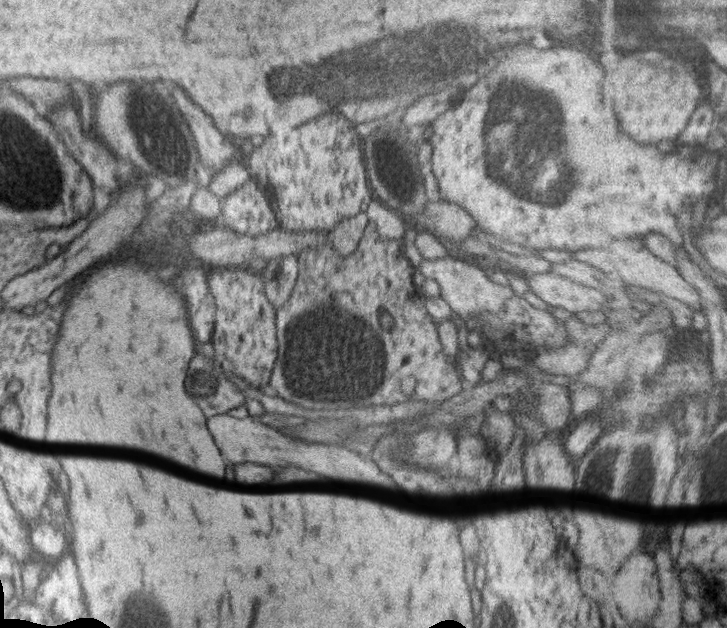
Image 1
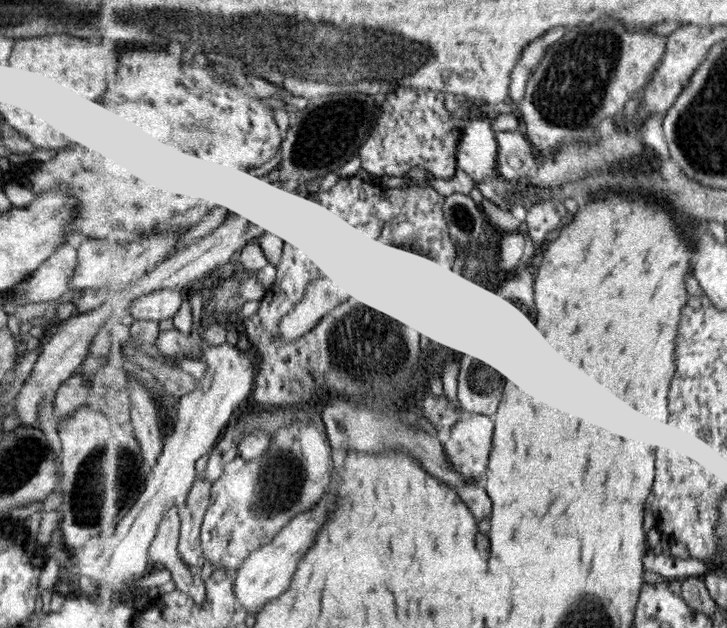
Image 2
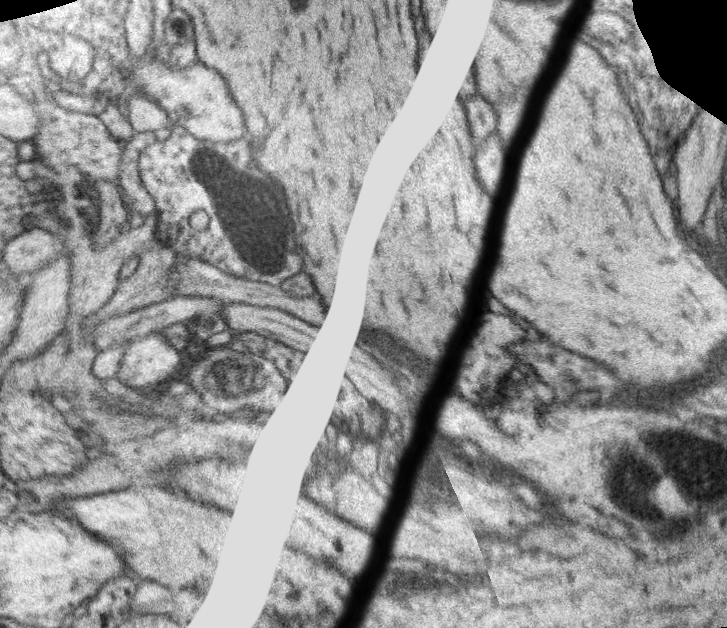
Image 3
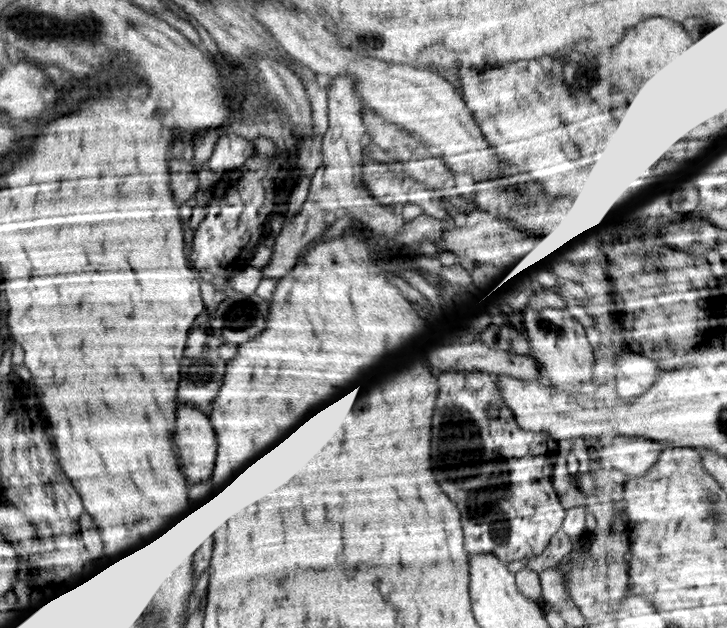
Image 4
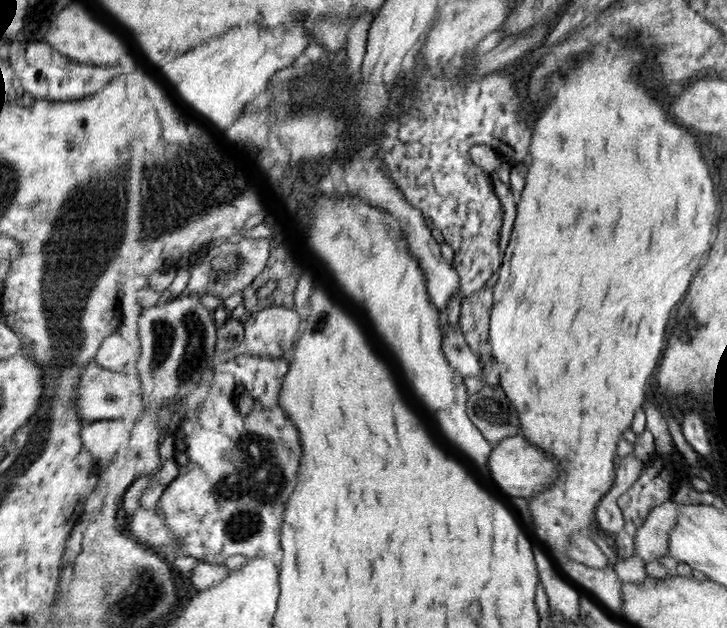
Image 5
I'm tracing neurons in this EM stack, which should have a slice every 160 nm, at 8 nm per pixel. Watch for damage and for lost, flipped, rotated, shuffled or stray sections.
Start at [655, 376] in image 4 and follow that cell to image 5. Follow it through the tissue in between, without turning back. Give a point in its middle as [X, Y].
[115, 348]

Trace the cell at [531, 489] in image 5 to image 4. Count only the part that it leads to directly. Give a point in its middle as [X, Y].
[195, 449]

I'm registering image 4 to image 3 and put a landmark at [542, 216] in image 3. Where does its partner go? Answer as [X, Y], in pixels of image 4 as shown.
[133, 345]

